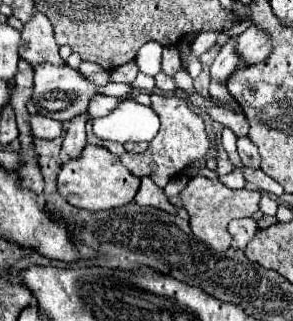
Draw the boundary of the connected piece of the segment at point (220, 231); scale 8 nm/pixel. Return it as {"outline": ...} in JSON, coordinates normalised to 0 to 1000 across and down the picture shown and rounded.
{"outline":[[[666,548],[645,561],[638,586],[618,598],[625,617],[625,642],[645,660],[645,692],[652,692],[652,717],[659,729],[693,748],[700,760],[713,760],[720,773],[734,773],[741,785],[768,785],[788,766],[788,729],[775,723],[775,698],[795,679],[857,679],[877,654],[884,654],[884,623],[891,623],[891,598],[884,592],[788,592],[768,573],[754,573],[747,561],[720,561],[700,548]]]}

